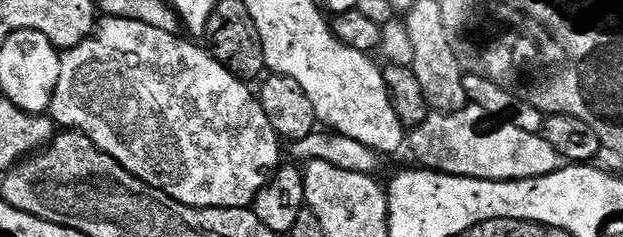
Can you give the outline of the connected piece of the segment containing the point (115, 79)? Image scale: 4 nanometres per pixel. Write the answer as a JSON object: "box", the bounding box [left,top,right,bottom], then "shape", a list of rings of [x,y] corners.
{"box":[49,17,281,209],"shape":[[[103,17],[96,24],[91,36],[60,56],[57,85],[52,91],[49,116],[56,126],[86,135],[102,153],[109,155],[122,169],[129,171],[129,175],[169,195],[177,203],[187,205],[191,209],[245,209],[254,202],[256,194],[267,186],[268,181],[271,180],[271,174],[281,164],[281,158],[279,158],[281,139],[273,131],[273,123],[265,119],[265,111],[251,88],[248,82],[236,79],[216,57],[211,56],[202,44],[186,36],[161,31],[157,27],[149,27],[149,23],[141,23],[133,19]]]}

